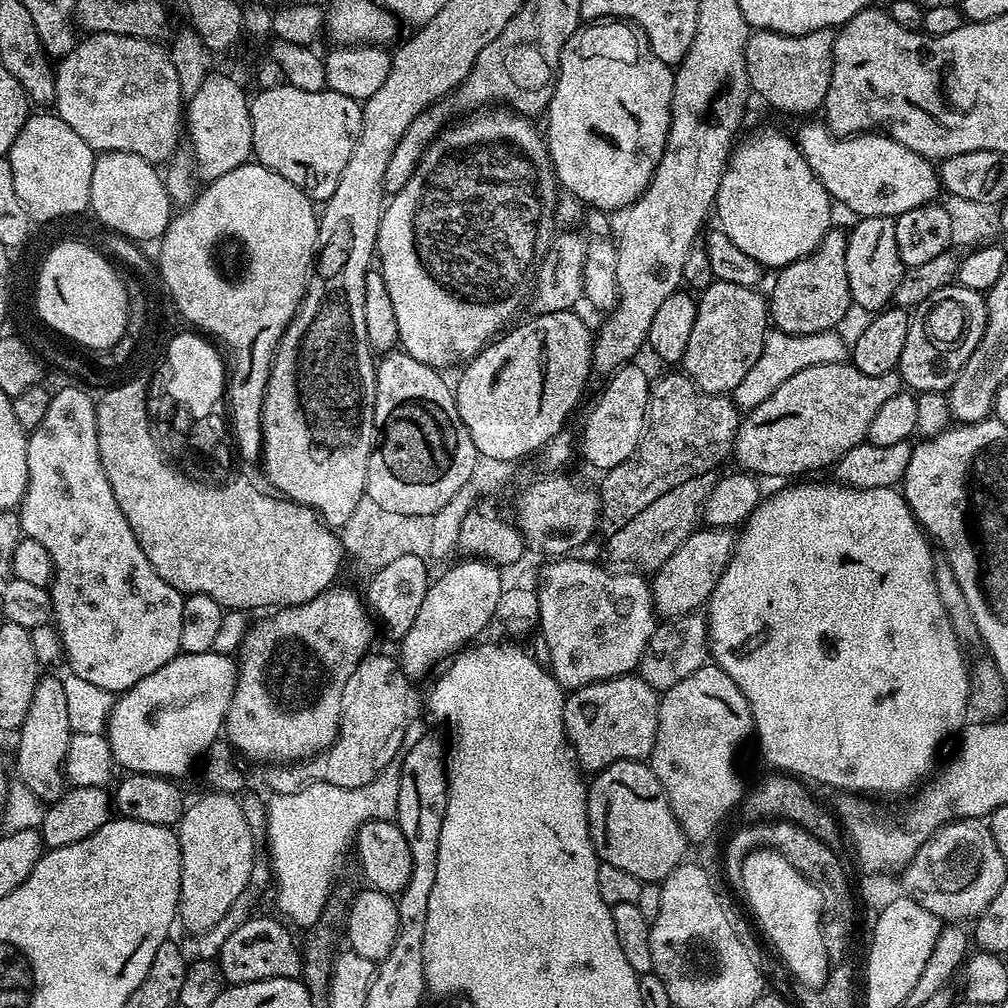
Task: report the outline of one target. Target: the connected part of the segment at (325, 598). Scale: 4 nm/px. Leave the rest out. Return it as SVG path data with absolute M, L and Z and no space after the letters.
M333 586L327 588L325 592L322 594L318 594L315 596L310 602L306 602L305 604L295 604L292 608L281 608L279 610L273 611L271 614L265 615L268 616L265 620L260 620L251 625L249 627L248 632L244 636L244 641L240 643L238 649L238 671L236 674L236 689L234 690L234 694L232 695L232 701L230 702L230 706L228 707L228 713L226 714L226 718L224 719L224 726L222 729L223 735L226 737L227 743L231 744L233 749L245 761L248 760L262 760L265 765L270 764L278 764L281 762L291 762L291 761L304 761L308 757L315 756L316 753L323 751L324 749L331 746L333 742L335 742L336 735L339 733L339 726L340 726L340 715L343 712L343 687L346 686L347 679L350 678L350 674L354 673L355 667L358 666L361 659L363 659L366 653L369 651L368 643L372 640L372 624L374 628L374 620L373 617L370 615L365 601L362 599L361 593L360 596L358 593L355 592L352 588L340 588L341 586Z

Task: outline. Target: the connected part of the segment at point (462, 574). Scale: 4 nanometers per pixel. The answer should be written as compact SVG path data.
M460 558L457 561L453 568L446 569L437 580L435 577L429 583L426 598L422 602L422 607L418 609L418 618L414 618L414 626L410 626L404 639L399 641L399 665L409 678L426 675L439 660L441 662L447 661L453 654L461 651L465 646L471 645L477 639L475 636L488 623L493 623L497 619L499 596L502 595L506 587L505 581L500 581L501 569L497 565L479 558Z

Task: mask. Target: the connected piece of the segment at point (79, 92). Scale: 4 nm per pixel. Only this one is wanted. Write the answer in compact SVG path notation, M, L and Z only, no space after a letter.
M94 32L85 35L83 39L77 43L74 50L70 50L70 54L64 56L59 63L55 65L56 76L56 97L54 101L55 115L62 118L62 122L66 122L66 126L70 126L70 130L74 130L74 134L78 134L78 138L82 138L82 142L86 142L86 146L90 146L92 151L99 154L102 152L129 152L130 154L138 154L138 158L146 158L151 164L160 166L172 159L172 155L177 152L179 140L182 140L182 97L180 87L178 86L178 74L174 70L174 62L170 62L167 51L154 40L143 40L142 38L130 38L122 34L110 34L109 32Z

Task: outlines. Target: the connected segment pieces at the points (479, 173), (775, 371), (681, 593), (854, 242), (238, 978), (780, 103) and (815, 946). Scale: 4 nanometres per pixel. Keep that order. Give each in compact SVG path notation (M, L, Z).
M488 106L483 110L473 111L465 116L468 117L461 124L454 125L452 129L449 127L439 137L439 140L441 138L441 146L452 151L452 184L440 184L444 180L444 160L440 157L440 152L436 149L436 146L429 147L418 167L414 170L410 182L406 182L406 186L402 186L402 190L395 193L387 201L380 218L380 229L376 239L378 271L386 282L386 290L390 294L390 302L394 306L394 318L398 321L398 334L400 335L399 347L410 353L414 358L418 358L418 362L437 370L452 368L455 364L460 366L474 359L483 348L497 339L517 319L515 316L519 314L520 307L523 304L525 307L529 303L530 293L534 287L533 281L530 279L530 269L537 259L536 243L543 236L549 235L548 237L551 237L558 228L558 225L556 225L558 181L556 179L556 167L552 164L552 159L548 153L545 133L541 129L539 132L532 125L535 123L529 117L520 115L519 112L508 106Z
M779 330L769 331L762 346L762 354L758 354L758 362L750 366L750 374L738 382L738 386L730 393L736 402L736 407L741 410L751 410L758 407L786 378L794 378L798 370L806 370L806 366L818 366L819 364L839 364L846 356L846 340L839 336L839 331L819 332L818 334L806 334L795 336Z
M697 527L651 577L652 606L657 617L671 618L700 612L714 594L718 578L722 578L726 566L731 562L737 539L737 533L731 528Z
M866 216L855 221L856 225L848 232L846 246L846 278L850 278L852 303L858 309L865 308L868 314L883 310L893 303L898 286L906 271L902 258L898 254L898 238L894 238L896 222L890 216Z
M260 916L257 920L248 918L244 924L238 926L236 930L222 944L218 963L225 981L229 985L245 984L246 982L258 982L266 978L296 978L302 972L302 952L296 949L296 944L292 941L292 936L276 920L271 920L268 916Z
M830 28L814 30L810 34L801 36L787 36L777 32L753 31L746 42L746 74L748 86L756 92L772 108L780 112L790 112L794 116L808 118L811 112L819 113L824 107L826 90L830 90L830 78L834 66L834 42L836 32Z
M763 847L753 850L743 866L746 884L742 894L748 899L762 931L784 959L792 976L805 989L823 987L830 971L826 942L820 925L820 890L808 881L779 851Z

